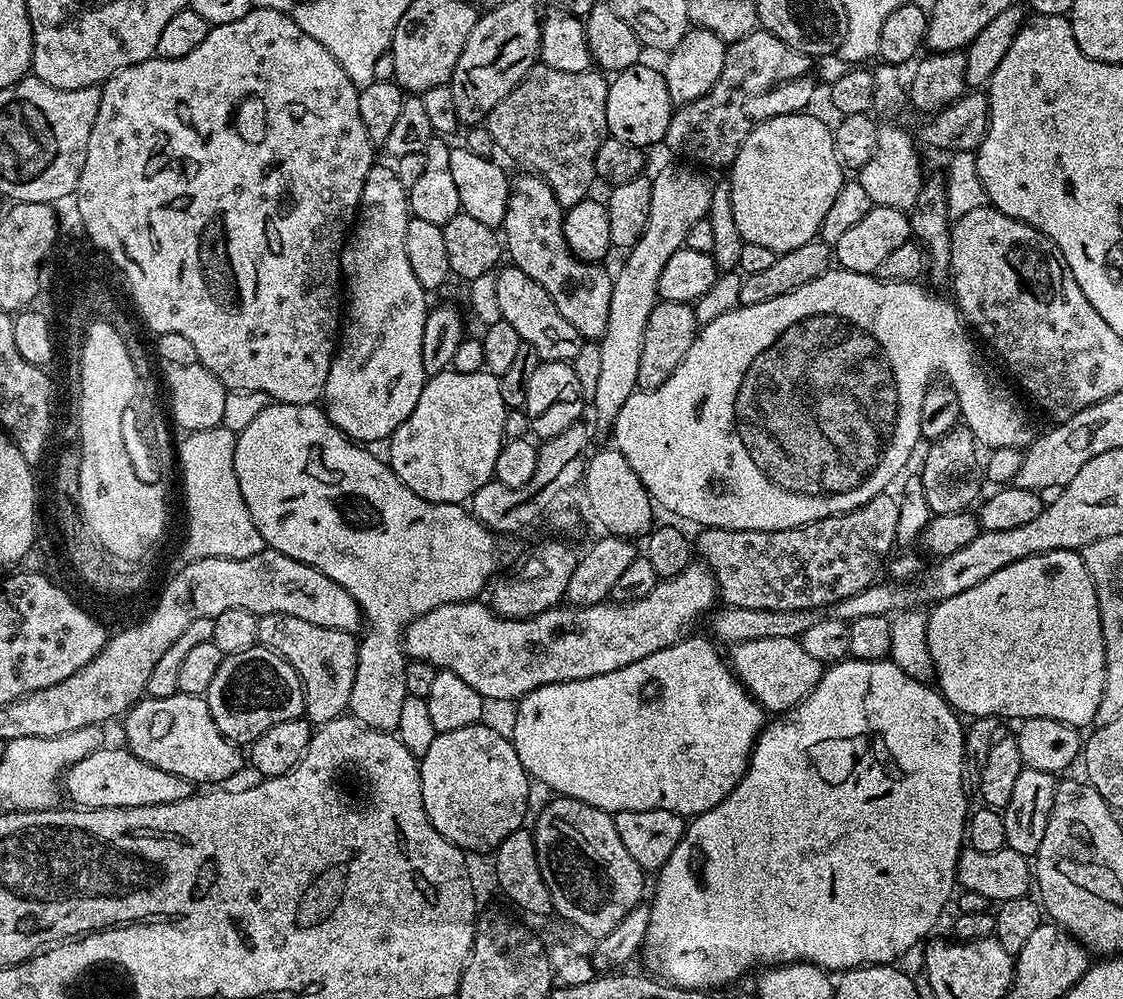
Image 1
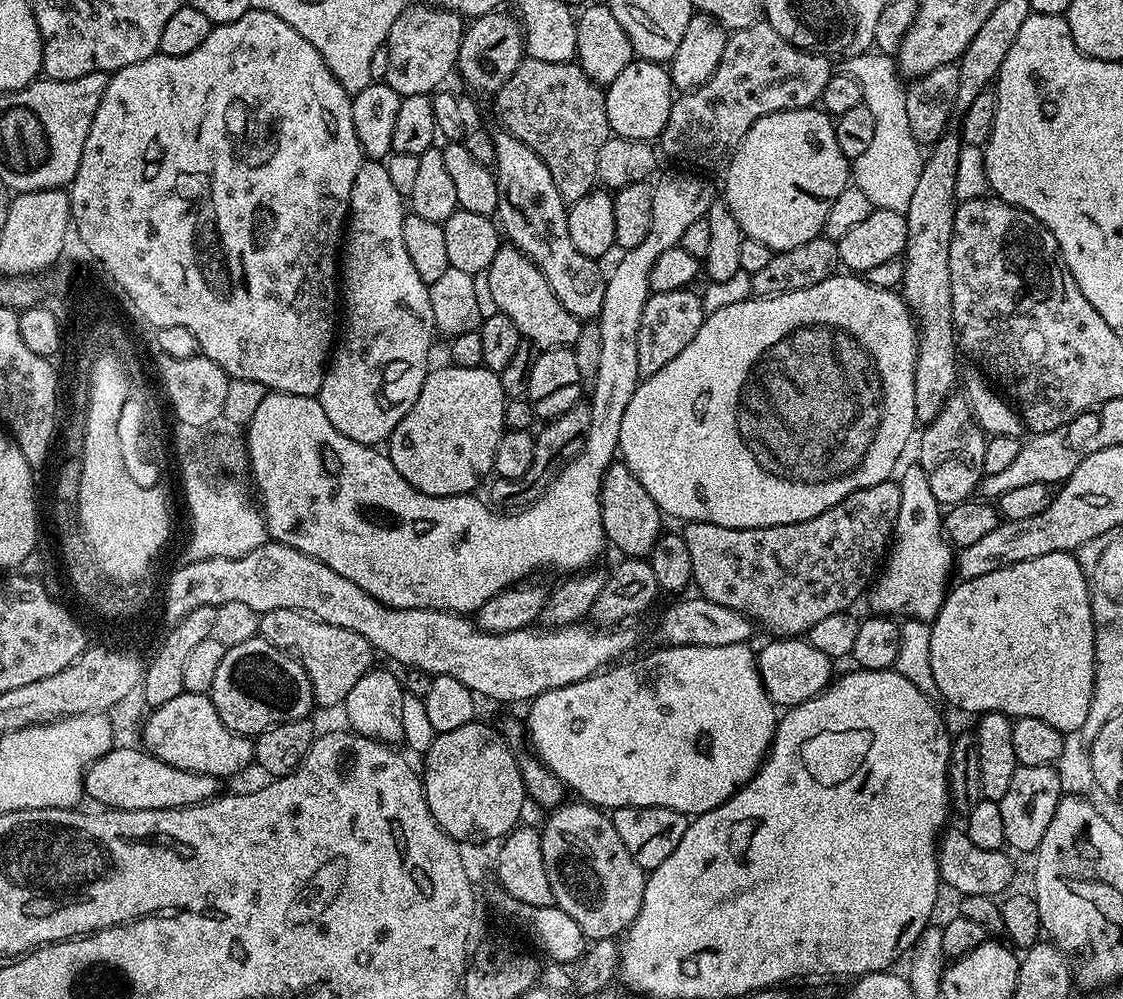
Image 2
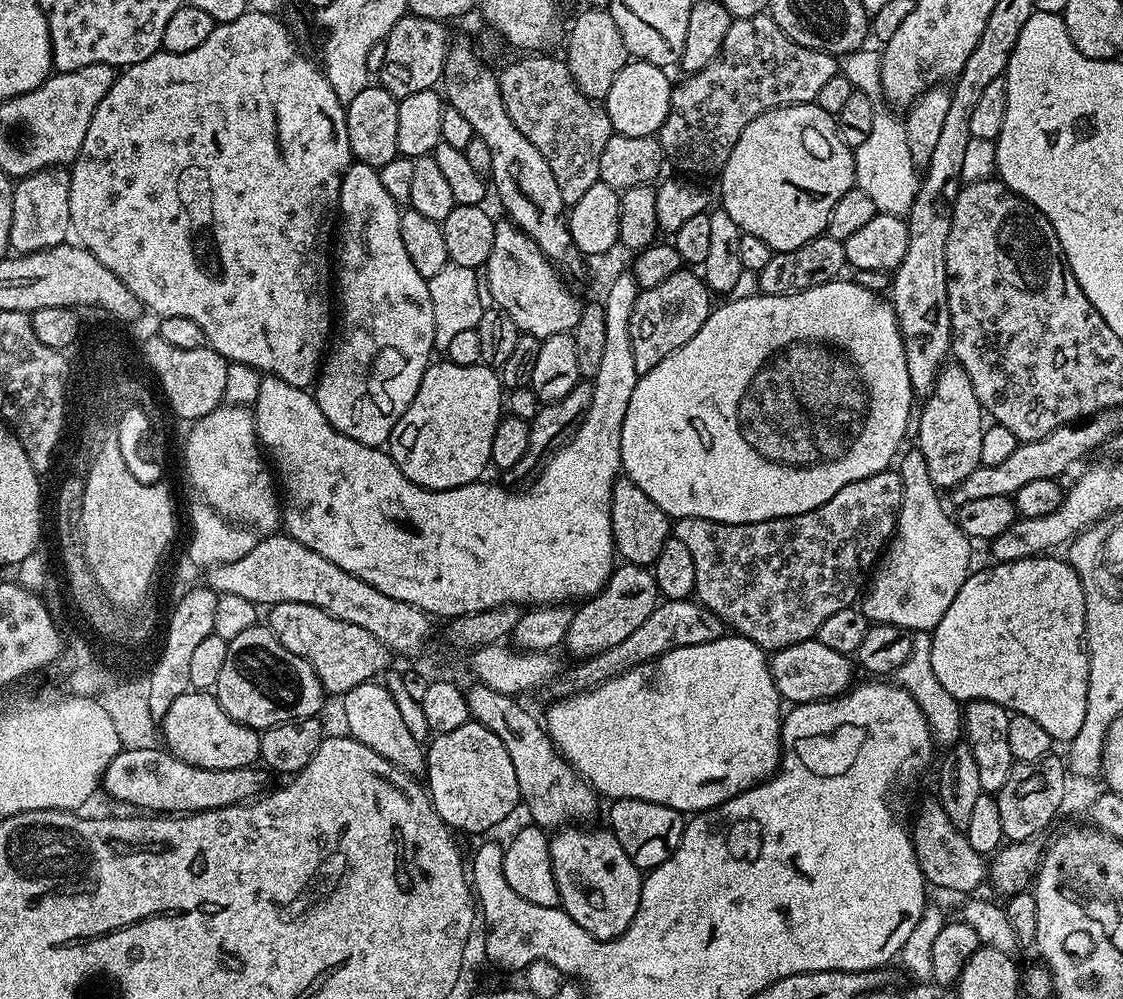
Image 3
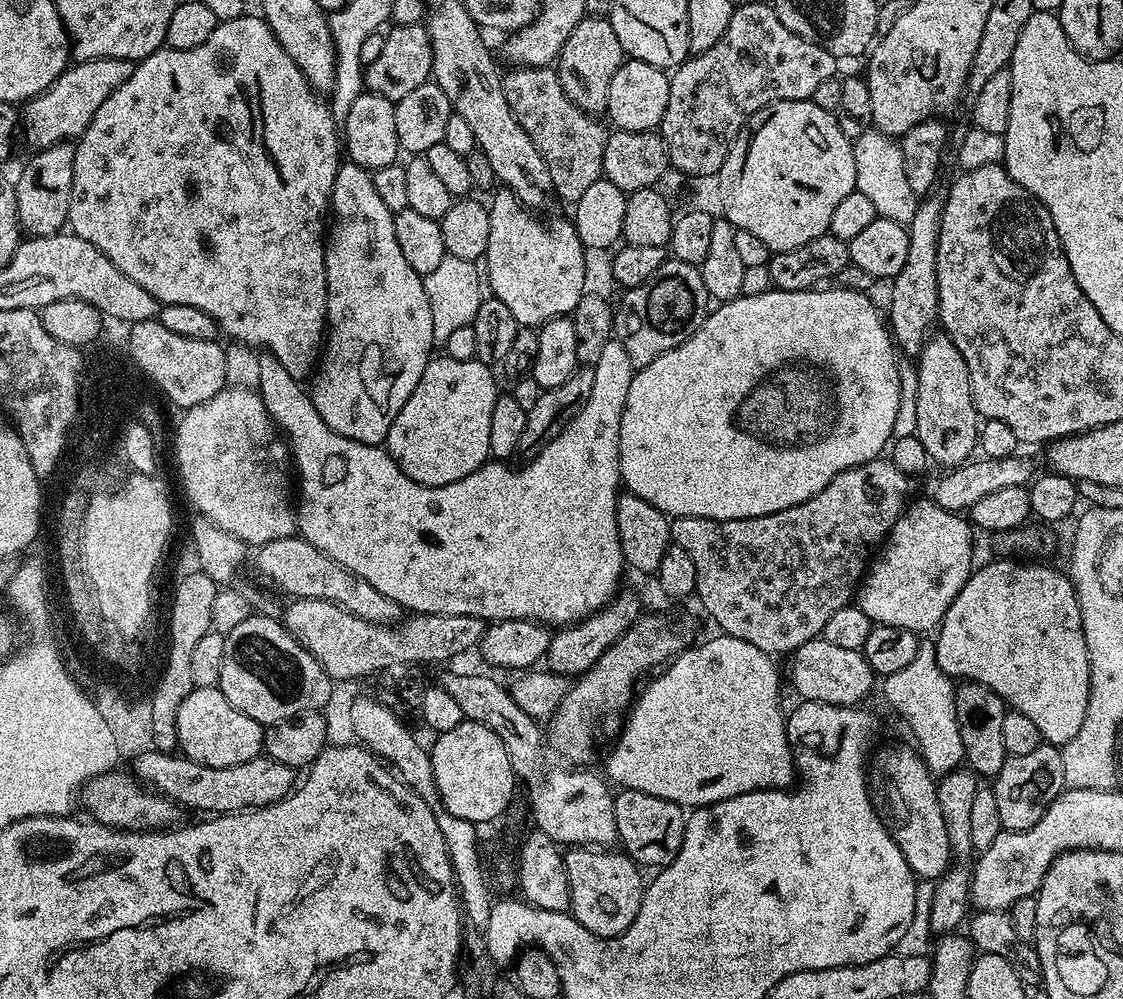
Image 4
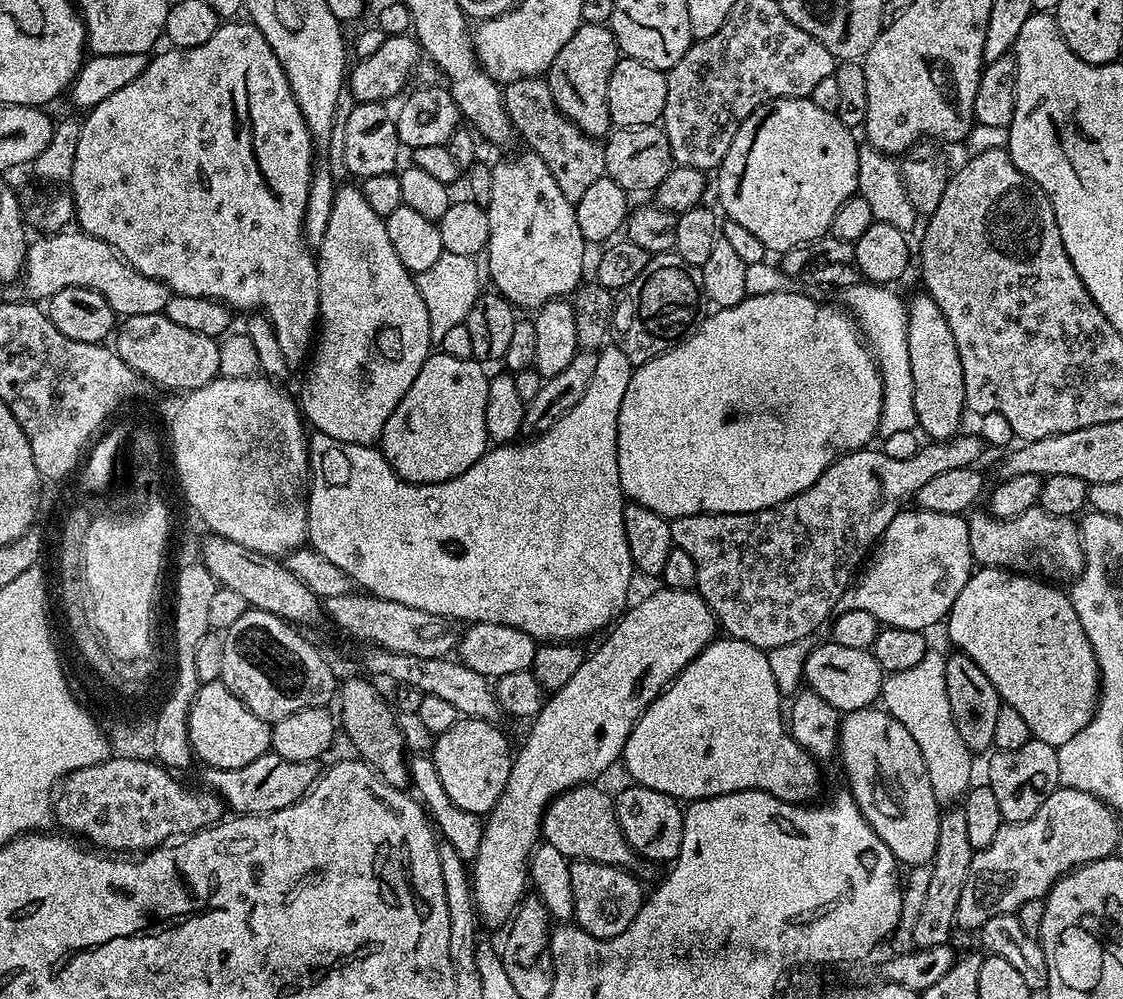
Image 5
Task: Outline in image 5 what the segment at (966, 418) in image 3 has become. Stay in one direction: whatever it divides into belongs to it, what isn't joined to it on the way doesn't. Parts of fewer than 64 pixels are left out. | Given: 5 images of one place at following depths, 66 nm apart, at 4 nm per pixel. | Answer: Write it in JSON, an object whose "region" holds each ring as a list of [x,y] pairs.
{"region":[[[921,292],[906,306],[907,346],[910,370],[914,381],[914,414],[919,431],[929,441],[950,440],[961,431],[960,419],[966,416],[962,362],[955,345],[954,334],[931,295]]]}

